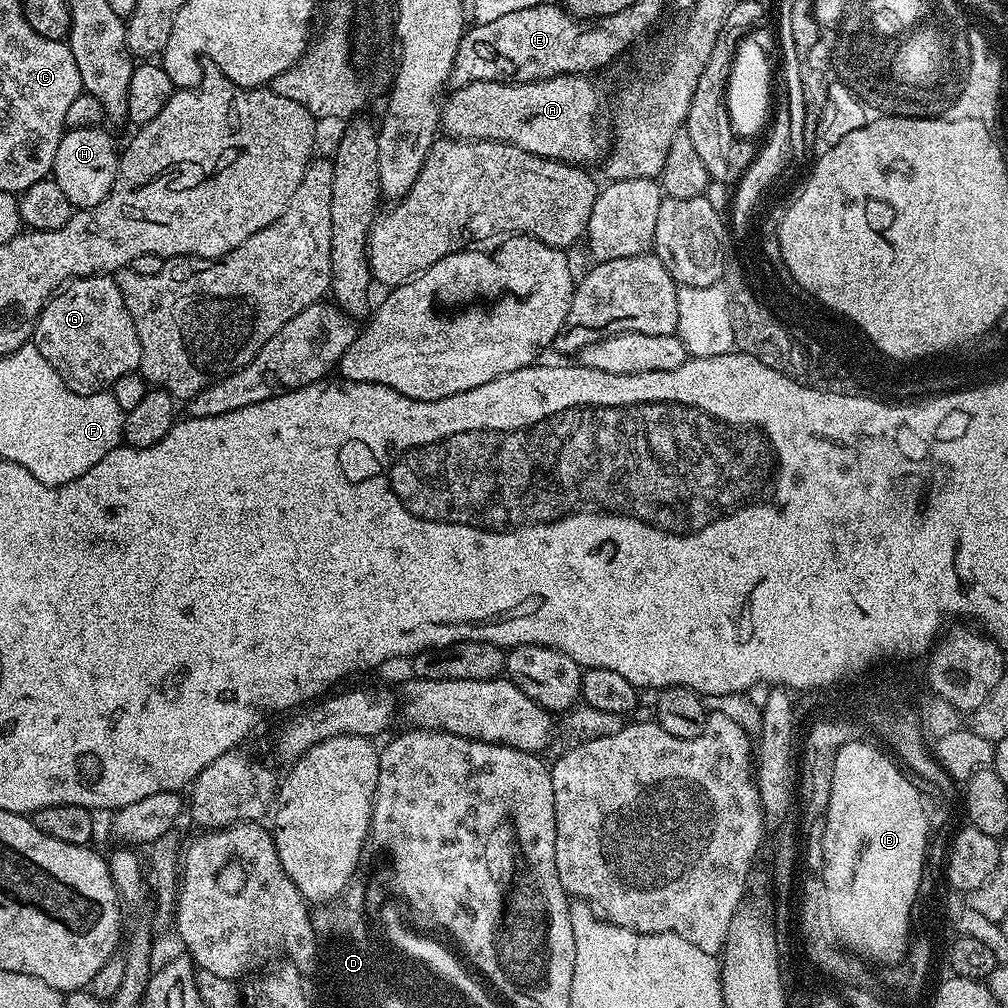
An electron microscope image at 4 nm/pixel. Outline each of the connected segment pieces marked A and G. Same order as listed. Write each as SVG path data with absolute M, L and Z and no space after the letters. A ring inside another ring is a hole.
M584 74L555 76L533 84L479 80L455 89L443 101L440 128L454 140L497 140L547 160L599 165L610 151L610 132L600 128L600 92L588 80Z
M108 274L81 276L53 294L44 304L31 343L54 366L62 382L83 396L111 389L122 374L135 372L140 366L140 343L130 310L126 310L115 279Z

